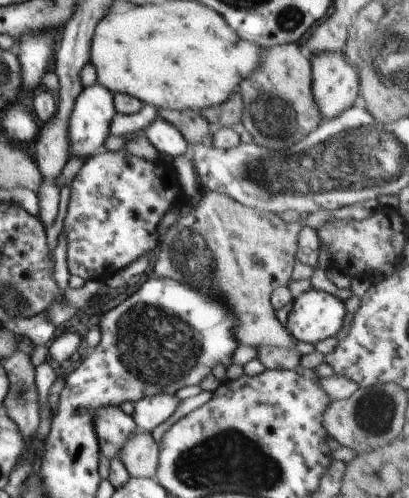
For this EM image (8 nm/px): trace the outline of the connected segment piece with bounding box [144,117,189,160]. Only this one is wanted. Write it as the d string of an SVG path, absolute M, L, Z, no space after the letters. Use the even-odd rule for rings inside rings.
M162 117L152 121L145 128L144 133L158 152L163 152L167 160L189 153L184 135Z

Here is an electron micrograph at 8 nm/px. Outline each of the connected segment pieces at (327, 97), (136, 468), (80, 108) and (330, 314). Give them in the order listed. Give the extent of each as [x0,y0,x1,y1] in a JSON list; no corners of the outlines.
[[311,51,360,119],[118,428,159,479],[67,82,117,160],[286,287,346,345]]

